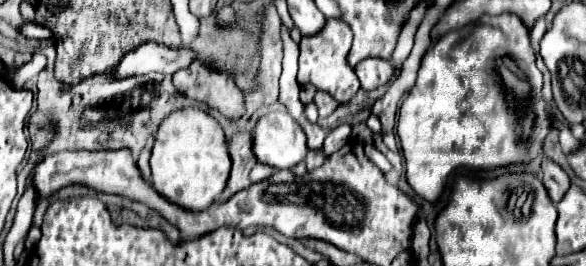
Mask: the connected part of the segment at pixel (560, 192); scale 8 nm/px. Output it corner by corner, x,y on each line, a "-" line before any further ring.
543,159
541,163
541,179
553,203
559,203
569,189
569,175
551,159

